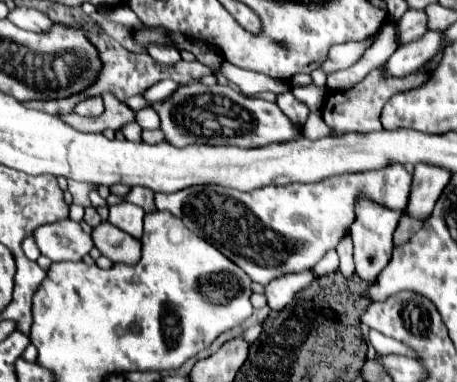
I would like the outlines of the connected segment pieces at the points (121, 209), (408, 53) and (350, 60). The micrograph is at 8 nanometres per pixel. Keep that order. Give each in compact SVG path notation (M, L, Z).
M119 203L109 207L109 223L133 235L135 239L141 239L143 235L143 215L145 211L139 209L139 205L131 203Z
M427 31L423 39L397 47L393 57L387 59L383 65L385 77L405 77L407 73L417 71L427 59L431 59L439 51L441 37L441 31Z
M380 30L363 41L351 41L343 43L343 45L333 45L331 51L329 51L329 57L327 57L327 61L321 65L321 69L323 69L325 73L333 73L333 71L351 67L355 61L360 59L365 49L375 42L379 31Z

